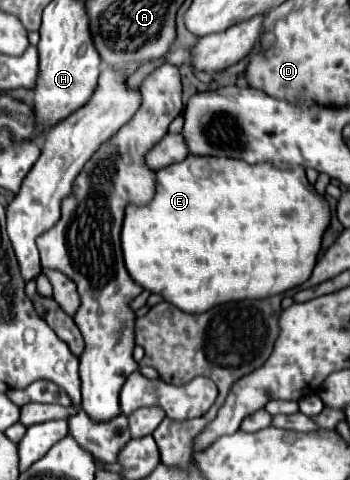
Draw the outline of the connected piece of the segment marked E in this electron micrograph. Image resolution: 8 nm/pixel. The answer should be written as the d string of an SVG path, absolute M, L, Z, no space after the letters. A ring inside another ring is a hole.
M195 157L155 173L155 197L147 205L125 207L121 247L129 275L151 293L163 295L187 313L203 313L219 303L263 299L305 283L315 267L321 237L329 225L329 203L307 181L305 169L289 163L239 163L235 159Z

